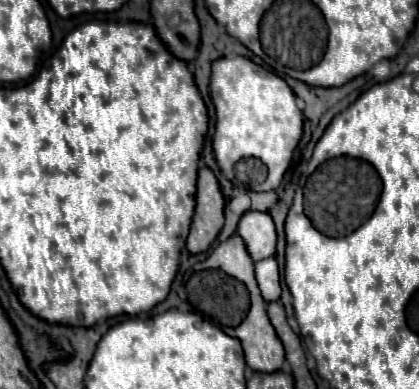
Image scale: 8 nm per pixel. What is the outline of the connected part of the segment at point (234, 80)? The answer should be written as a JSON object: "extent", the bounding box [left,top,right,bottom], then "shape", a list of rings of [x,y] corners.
{"extent":[210,56,304,192],"shape":[[[224,56],[212,64],[210,94],[216,106],[214,154],[216,160],[224,160],[222,172],[234,184],[240,184],[234,164],[242,158],[260,158],[266,164],[266,178],[260,184],[252,184],[254,190],[262,192],[278,188],[304,128],[304,114],[296,104],[292,88],[280,76],[254,64],[250,58]]]}

